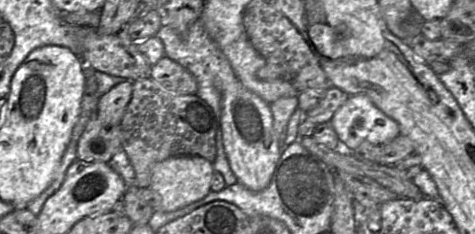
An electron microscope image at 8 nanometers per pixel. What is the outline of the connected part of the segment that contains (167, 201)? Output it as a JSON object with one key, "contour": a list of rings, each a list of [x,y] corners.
{"contour":[[[198,156],[171,157],[152,171],[150,186],[160,196],[160,211],[172,212],[203,199],[209,194],[215,170],[213,163]]]}

